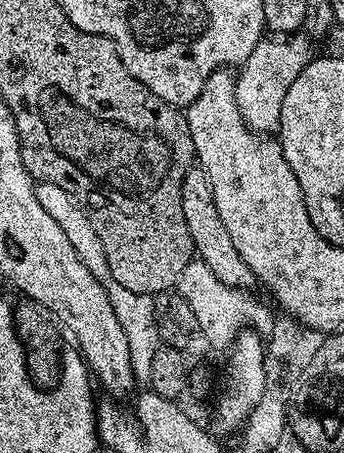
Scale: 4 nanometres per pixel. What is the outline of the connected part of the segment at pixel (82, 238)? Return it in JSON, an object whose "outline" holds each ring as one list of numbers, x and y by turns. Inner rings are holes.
{"outline":[[37,183,37,196,39,205,43,205,43,209,47,209,47,213,51,213,51,217,55,217,55,221,59,221,59,229,63,229,63,233,67,233,67,241,71,241,71,245,75,245,75,253,79,253,83,265,87,265,87,269,91,269,93,276,100,281,103,289,111,297,115,317,119,317,119,325,123,325,123,333,127,333,127,345,131,349,134,378,139,381,148,381,151,377,151,361,155,361,155,353,163,339,157,331,159,315,153,312,154,296,131,293,131,289,123,289,123,285,119,285,119,281,115,281,115,277,111,277,105,250,95,229,91,229,91,221,85,216,85,210,66,191,59,189,59,185]]}

